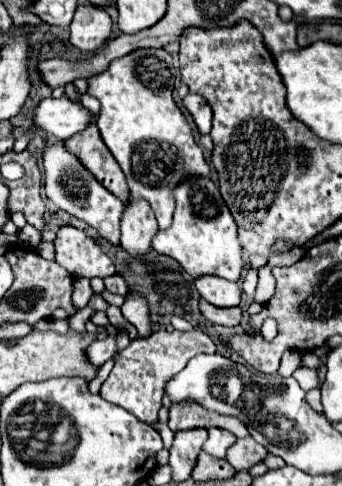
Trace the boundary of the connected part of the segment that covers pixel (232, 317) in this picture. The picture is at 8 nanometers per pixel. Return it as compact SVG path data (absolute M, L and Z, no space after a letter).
M203 298L199 300L199 310L201 314L213 322L213 324L221 324L221 326L237 326L241 322L241 308L233 306L233 308L215 308L211 304L207 304Z

